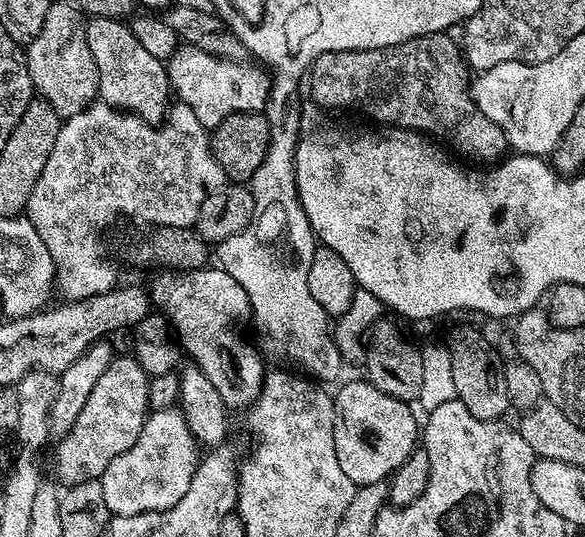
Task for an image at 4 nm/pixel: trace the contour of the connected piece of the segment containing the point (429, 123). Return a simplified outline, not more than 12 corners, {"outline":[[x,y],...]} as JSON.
{"outline":[[441,33],[324,55],[320,107],[418,131],[495,164],[508,138]]}

